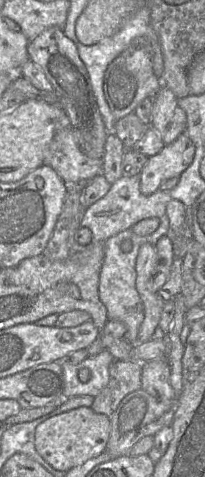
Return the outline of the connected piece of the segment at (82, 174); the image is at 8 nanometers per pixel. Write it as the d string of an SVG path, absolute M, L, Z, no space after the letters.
M72 128L55 133L44 158L44 164L52 167L67 184L87 183L103 174L103 159L90 159L77 145Z

